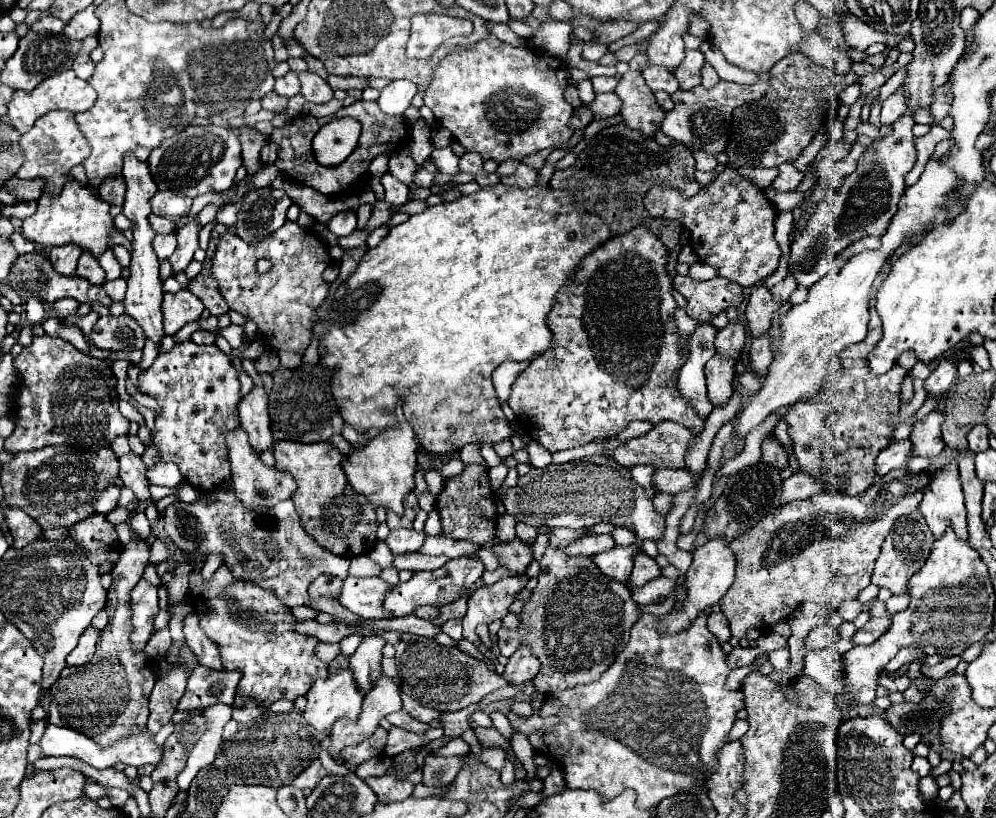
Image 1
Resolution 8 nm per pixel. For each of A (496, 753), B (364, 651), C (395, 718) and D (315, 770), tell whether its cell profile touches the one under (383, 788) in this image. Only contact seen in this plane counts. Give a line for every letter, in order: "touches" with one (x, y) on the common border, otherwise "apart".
A: apart
B: apart
C: apart
D: apart

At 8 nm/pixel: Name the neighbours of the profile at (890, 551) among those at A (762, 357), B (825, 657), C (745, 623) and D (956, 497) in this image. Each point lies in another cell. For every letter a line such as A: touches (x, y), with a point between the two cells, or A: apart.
A: apart
B: apart
C: touches (884, 539)
D: touches (927, 525)

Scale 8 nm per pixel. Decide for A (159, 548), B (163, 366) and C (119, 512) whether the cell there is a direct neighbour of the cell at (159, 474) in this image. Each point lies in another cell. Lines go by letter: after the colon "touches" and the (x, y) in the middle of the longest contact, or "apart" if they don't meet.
A: apart
B: touches (176, 466)
C: apart

